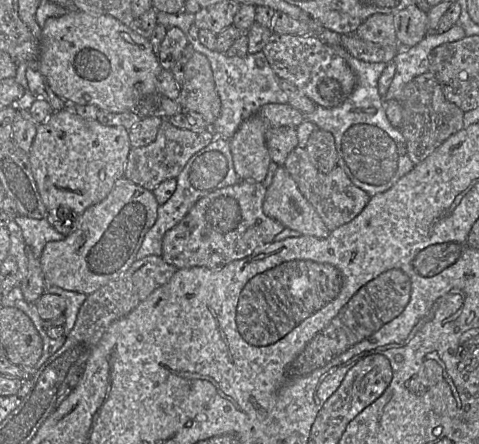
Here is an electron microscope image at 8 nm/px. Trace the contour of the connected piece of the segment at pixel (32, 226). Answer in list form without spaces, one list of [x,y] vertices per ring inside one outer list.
[[[18,215],[14,220],[22,230],[25,244],[31,248],[38,259],[46,244],[65,238],[50,224],[47,218],[33,219]]]

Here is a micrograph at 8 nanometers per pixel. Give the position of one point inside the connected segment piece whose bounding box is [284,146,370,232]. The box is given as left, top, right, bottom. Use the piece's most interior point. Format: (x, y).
(337, 200)

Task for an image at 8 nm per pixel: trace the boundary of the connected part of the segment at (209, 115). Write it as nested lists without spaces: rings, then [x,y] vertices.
[[[198,52],[186,64],[179,103],[184,110],[202,115],[210,127],[221,113],[221,100],[216,91],[211,64]]]

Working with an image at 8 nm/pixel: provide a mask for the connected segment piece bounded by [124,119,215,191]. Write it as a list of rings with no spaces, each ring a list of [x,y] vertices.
[[[164,119],[153,142],[147,146],[131,148],[125,166],[124,178],[149,191],[153,191],[166,180],[176,180],[191,157],[207,147],[214,138],[215,134],[212,130],[196,132],[183,130]]]

